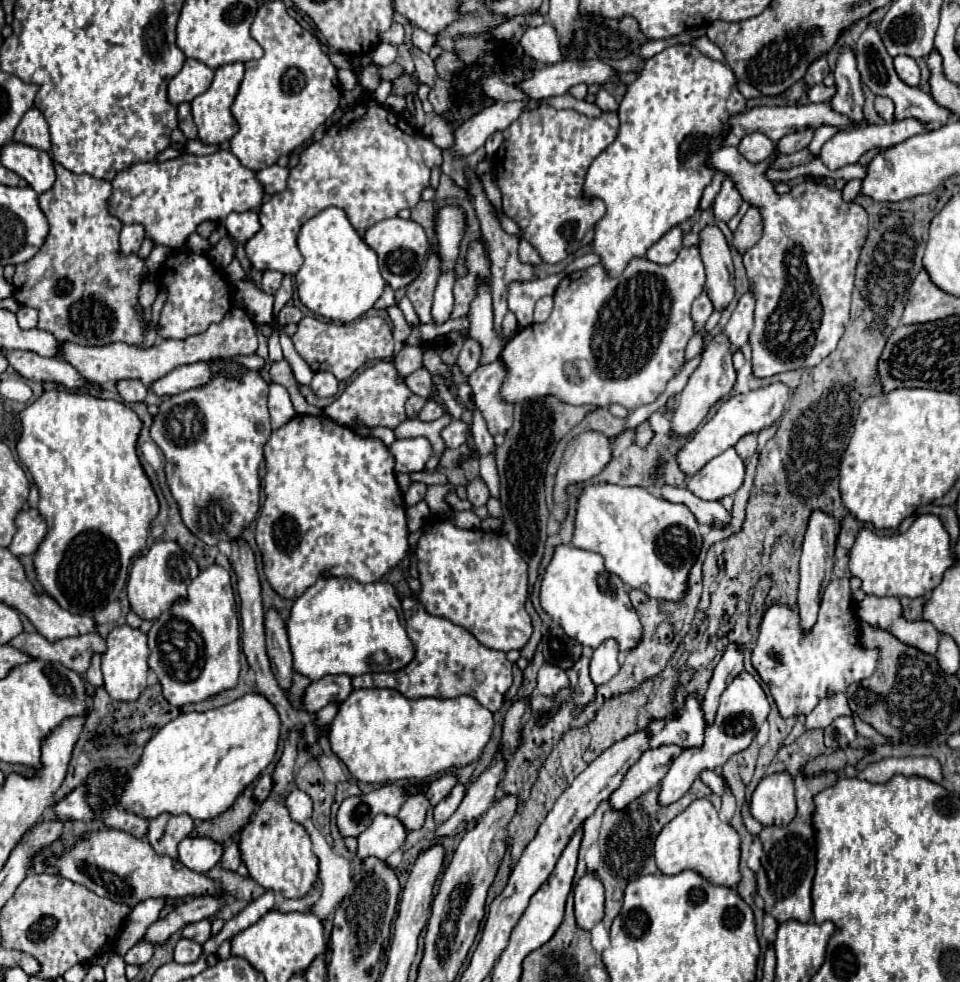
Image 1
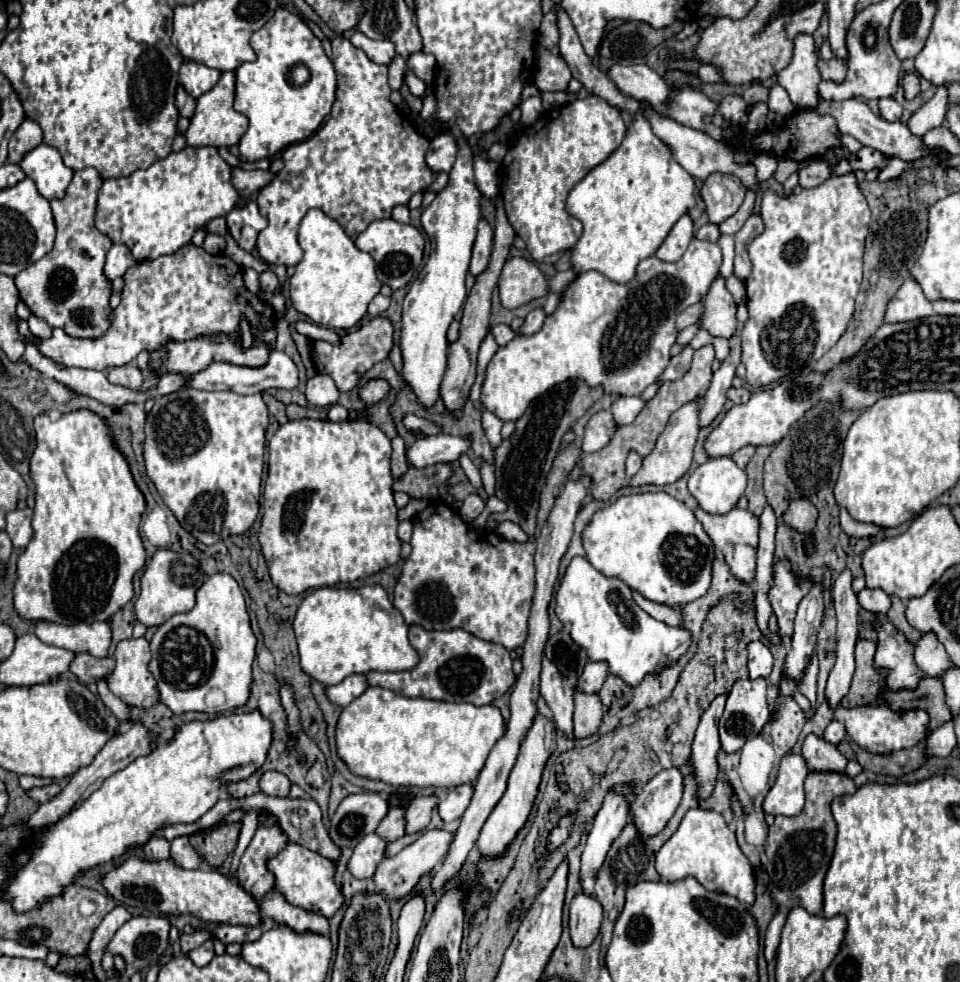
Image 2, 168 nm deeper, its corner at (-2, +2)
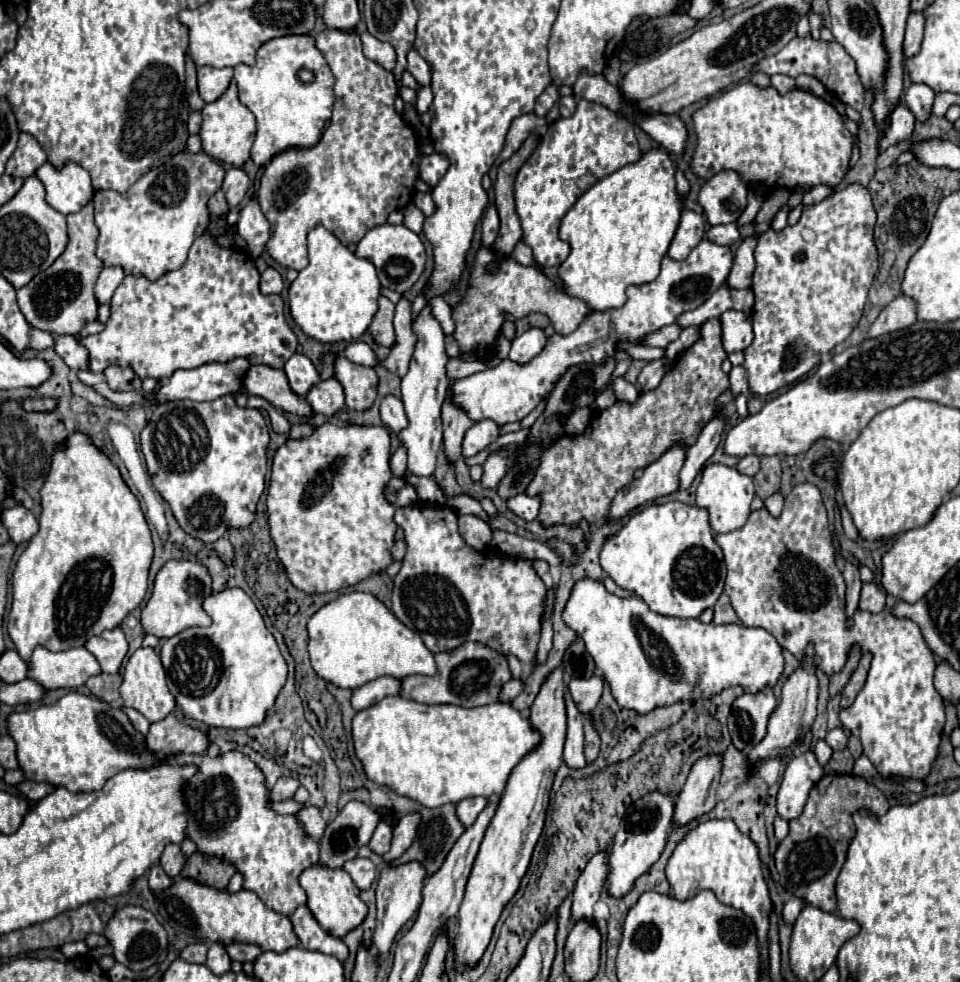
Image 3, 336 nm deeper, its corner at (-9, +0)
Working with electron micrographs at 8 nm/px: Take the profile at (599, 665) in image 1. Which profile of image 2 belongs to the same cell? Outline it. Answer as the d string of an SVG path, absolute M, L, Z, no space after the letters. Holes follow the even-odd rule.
M589 661L577 679L577 691L581 693L599 693L605 677L607 677L607 663L593 663Z

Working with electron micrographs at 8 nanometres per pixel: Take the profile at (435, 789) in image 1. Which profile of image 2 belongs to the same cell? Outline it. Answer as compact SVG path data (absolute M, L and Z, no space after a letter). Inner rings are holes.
M415 797L405 811L405 833L423 831L431 821L431 811L437 805L437 799L431 797Z

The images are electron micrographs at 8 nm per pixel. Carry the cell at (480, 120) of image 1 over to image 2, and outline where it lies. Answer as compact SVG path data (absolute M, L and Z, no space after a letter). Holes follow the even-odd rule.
M437 135L431 139L429 149L425 153L425 163L435 173L447 173L453 167L457 155L457 143L451 135Z

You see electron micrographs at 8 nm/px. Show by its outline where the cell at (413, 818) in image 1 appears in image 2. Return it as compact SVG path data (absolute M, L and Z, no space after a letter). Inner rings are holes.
M397 807L389 809L389 813L383 817L383 821L375 829L375 833L387 843L393 843L399 837L403 837L405 835L405 811L397 809Z

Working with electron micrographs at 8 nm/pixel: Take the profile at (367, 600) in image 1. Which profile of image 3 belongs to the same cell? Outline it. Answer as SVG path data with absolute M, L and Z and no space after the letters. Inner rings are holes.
M352 591L326 603L308 621L308 653L314 671L336 687L356 689L380 675L396 679L408 675L434 675L436 663L420 635L410 631L372 593Z

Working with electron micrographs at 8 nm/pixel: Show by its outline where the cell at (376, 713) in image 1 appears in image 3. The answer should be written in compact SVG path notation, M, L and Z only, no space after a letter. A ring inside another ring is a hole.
M392 695L354 715L352 739L356 757L362 761L364 773L370 781L386 785L398 795L416 799L426 807L440 807L444 803L458 803L460 799L476 795L500 797L510 771L540 743L540 733L532 731L528 719L522 719L510 703L492 703L466 709L458 705L424 705Z

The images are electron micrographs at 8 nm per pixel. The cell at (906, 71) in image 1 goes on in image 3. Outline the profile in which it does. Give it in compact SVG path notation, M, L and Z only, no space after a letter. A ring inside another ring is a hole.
M912 85L906 95L904 101L908 105L908 109L914 113L914 117L918 121L924 121L928 117L928 113L932 111L932 101L934 101L934 91L928 85Z

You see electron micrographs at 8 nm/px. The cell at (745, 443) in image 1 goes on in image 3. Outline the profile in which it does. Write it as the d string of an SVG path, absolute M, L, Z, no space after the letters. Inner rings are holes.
M746 455L746 457L742 457L742 459L738 461L738 465L736 465L736 469L738 469L740 473L746 473L746 475L754 475L754 473L758 471L758 467L760 467L758 455Z

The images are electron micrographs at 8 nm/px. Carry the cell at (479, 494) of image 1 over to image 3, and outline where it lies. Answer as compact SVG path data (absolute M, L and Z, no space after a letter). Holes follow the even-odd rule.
M460 515L458 517L458 527L460 527L460 535L464 535L464 541L480 551L488 549L492 543L492 529L490 525L476 517L476 515Z

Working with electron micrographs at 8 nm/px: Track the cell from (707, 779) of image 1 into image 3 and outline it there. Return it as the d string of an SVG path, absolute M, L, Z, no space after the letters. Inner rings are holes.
M608 849L594 853L590 857L590 861L586 863L586 869L578 877L576 887L574 887L572 923L582 919L582 917L586 917L586 919L592 917L594 903L598 901L598 897L604 889L606 877L608 877L608 857L610 857Z

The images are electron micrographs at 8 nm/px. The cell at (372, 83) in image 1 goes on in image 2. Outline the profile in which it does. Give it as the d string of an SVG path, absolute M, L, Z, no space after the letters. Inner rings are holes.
M343 35L331 39L333 47L333 67L337 73L337 91L335 103L329 121L313 133L313 137L289 145L283 151L283 169L273 177L269 185L265 185L257 195L257 205L261 215L267 217L269 225L257 237L257 251L261 259L271 265L297 265L303 257L303 249L297 243L297 229L301 219L309 209L321 209L331 219L335 219L349 237L357 237L367 229L371 221L391 217L393 207L407 205L411 195L417 191L425 191L437 177L425 165L425 153L429 141L421 137L407 119L403 119L397 107L389 101L391 89L387 85L387 65L373 63L361 49L353 47L351 41Z

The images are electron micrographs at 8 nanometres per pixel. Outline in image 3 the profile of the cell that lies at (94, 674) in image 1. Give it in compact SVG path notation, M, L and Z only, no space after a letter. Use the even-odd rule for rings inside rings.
M122 707L122 711L128 715L128 719L132 721L132 725L134 725L142 735L148 733L150 723L148 723L148 719L144 719L144 715L140 715L136 709L128 709L128 707Z

